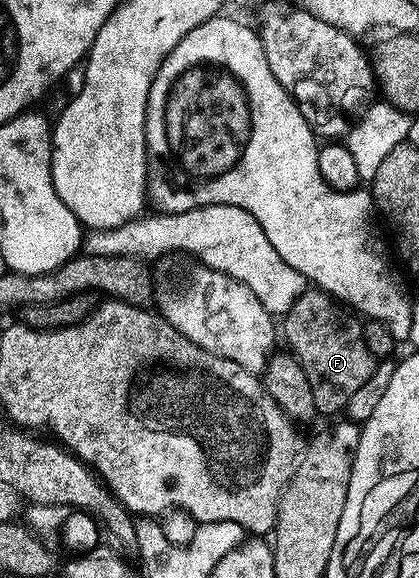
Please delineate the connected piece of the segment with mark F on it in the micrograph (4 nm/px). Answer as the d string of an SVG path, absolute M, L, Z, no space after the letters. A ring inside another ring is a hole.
M311 288L300 294L297 301L281 318L283 338L287 341L286 349L304 369L305 378L309 382L309 388L312 389L313 404L320 415L322 413L331 414L334 410L342 411L353 396L353 392L357 392L357 388L361 388L361 384L370 380L377 365L375 355L369 352L365 344L360 323L358 321L350 322L342 312L344 313L328 295Z

